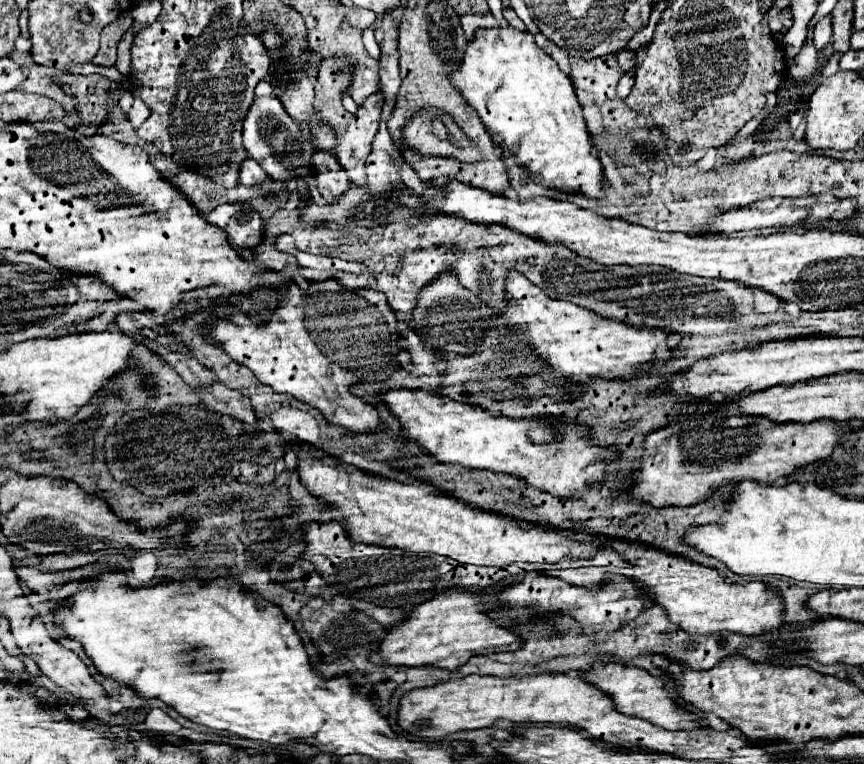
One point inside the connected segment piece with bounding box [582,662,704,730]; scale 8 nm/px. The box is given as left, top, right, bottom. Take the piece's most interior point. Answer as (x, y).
(635, 692)

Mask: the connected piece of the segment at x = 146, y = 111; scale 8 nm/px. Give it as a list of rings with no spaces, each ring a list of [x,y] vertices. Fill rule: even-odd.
[[[134,98],[134,106],[132,106],[130,114],[128,114],[130,124],[132,124],[134,128],[138,128],[138,126],[148,118],[148,116],[150,116],[150,108],[146,108],[146,104],[142,104],[142,100]]]

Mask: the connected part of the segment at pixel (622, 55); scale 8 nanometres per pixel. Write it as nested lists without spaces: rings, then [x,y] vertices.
[[[622,50],[616,54],[616,58],[618,58],[618,64],[624,72],[628,72],[636,64],[636,52],[634,50]]]

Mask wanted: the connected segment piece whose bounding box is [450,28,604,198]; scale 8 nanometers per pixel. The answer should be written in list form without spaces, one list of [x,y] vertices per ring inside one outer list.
[[[516,28],[476,30],[474,38],[466,44],[462,64],[450,74],[450,82],[478,112],[492,138],[501,138],[510,152],[516,152],[516,162],[528,168],[534,182],[548,188],[580,192],[588,198],[604,198],[602,164],[592,152],[590,134],[586,130],[586,120],[574,94],[574,86],[558,64],[536,46],[530,32],[520,32]]]

